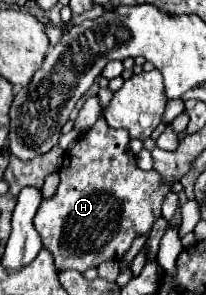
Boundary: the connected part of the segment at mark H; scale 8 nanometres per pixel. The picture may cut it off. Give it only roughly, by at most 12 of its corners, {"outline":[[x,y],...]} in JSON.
{"outline":[[100,115],[34,217],[58,271],[120,261],[172,183]]}

